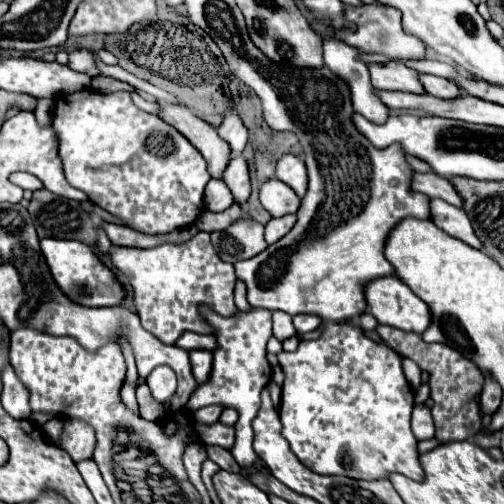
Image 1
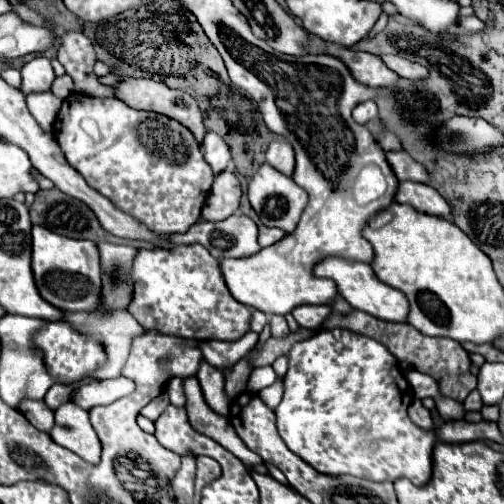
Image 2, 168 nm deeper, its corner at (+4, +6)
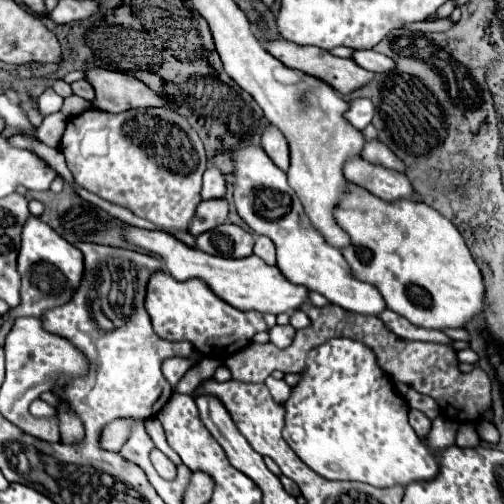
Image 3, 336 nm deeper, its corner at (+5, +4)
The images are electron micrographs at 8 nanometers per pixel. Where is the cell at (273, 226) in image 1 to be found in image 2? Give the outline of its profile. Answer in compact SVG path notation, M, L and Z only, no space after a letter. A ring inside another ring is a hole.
M259 225L259 245L261 245L261 247L273 245L273 243L277 243L281 237L285 237L285 235L283 235L283 229Z

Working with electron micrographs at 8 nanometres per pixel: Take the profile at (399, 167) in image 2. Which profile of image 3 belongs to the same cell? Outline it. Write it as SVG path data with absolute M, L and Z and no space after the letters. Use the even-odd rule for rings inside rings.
M372 139L372 141L366 141L364 147L362 147L362 159L366 161L372 161L372 163L380 163L388 169L394 169L394 171L404 171L404 163L378 139Z

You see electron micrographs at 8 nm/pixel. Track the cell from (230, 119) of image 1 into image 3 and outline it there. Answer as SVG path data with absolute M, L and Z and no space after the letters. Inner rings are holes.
M210 167L204 173L204 185L202 185L202 193L200 193L202 199L224 199L224 193L226 193L224 175L216 167Z

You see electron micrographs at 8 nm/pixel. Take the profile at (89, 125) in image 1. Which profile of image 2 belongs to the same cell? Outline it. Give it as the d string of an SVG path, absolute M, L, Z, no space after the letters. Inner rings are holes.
M71 93L63 99L53 133L67 163L85 177L87 185L111 199L117 209L139 219L139 223L147 225L151 231L159 235L183 233L197 223L203 201L207 199L213 183L213 173L207 161L203 161L203 153L195 137L181 123L159 113L131 109L115 97L99 99L83 93Z

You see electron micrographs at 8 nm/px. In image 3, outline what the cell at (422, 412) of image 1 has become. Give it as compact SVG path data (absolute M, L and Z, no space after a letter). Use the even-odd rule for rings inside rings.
M410 409L410 425L420 439L426 439L426 435L432 429L432 421L422 411L416 411L416 409Z

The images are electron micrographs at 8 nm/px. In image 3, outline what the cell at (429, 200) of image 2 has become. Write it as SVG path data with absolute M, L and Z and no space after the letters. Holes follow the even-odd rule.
M348 159L344 167L346 179L356 185L362 185L376 197L384 201L396 199L412 199L414 189L404 173L386 171L386 167L378 167L376 163L366 163L366 159Z

